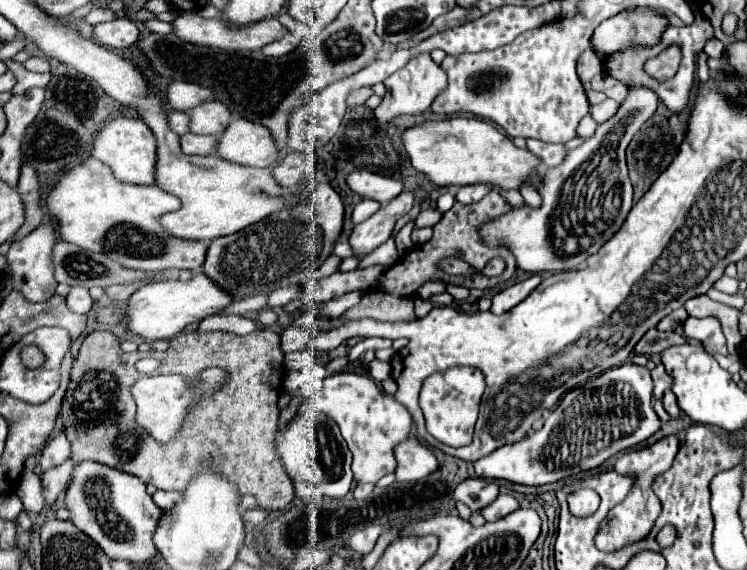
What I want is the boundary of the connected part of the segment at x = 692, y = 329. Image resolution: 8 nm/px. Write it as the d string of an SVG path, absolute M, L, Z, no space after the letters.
M687 318L685 320L685 338L687 340L697 340L705 346L709 354L727 354L727 342L721 330L721 324L717 318Z

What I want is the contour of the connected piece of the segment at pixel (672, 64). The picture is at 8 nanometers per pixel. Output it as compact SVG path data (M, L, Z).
M671 44L667 46L659 56L655 58L649 58L645 64L643 64L643 70L653 76L655 80L659 82L665 82L669 78L675 76L677 68L679 68L679 62L681 62L681 48L677 44Z

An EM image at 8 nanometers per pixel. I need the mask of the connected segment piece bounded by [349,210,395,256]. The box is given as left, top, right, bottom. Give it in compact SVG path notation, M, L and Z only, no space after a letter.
M379 210L371 218L367 218L365 222L355 226L355 230L353 230L351 238L349 238L349 244L357 252L357 256L367 256L379 244L387 242L387 238L391 236L394 226L395 222L391 222L391 218L385 218L383 210Z

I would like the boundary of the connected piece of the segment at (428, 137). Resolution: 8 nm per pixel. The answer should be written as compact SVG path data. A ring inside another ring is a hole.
M455 116L449 120L423 122L403 134L411 164L439 186L491 184L499 190L519 190L523 184L539 188L541 160L529 150L517 148L511 138L477 118Z

